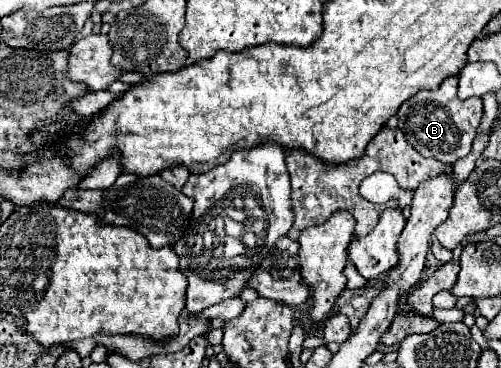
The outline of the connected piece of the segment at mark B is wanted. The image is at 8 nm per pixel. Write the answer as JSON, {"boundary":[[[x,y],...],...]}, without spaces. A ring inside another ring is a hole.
{"boundary":[[[443,86],[439,90],[421,90],[417,92],[415,96],[411,96],[397,112],[397,120],[399,120],[399,128],[401,132],[405,134],[405,140],[423,156],[431,156],[431,158],[437,158],[441,160],[443,164],[451,166],[453,162],[457,162],[459,158],[467,156],[469,150],[471,150],[471,142],[477,134],[477,128],[479,128],[479,122],[481,122],[481,116],[483,116],[483,102],[481,98],[467,98],[467,100],[459,100],[459,98],[451,98],[445,106],[443,106]]]}

